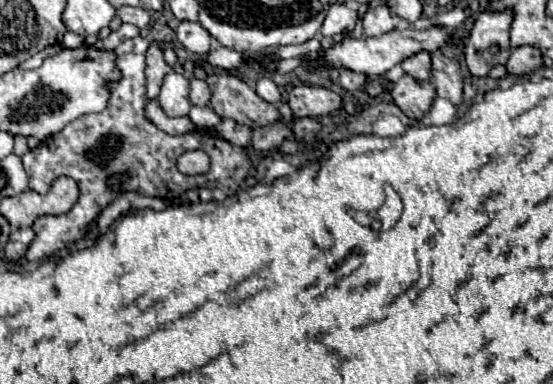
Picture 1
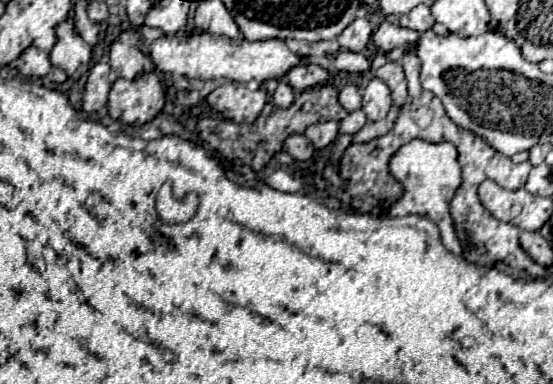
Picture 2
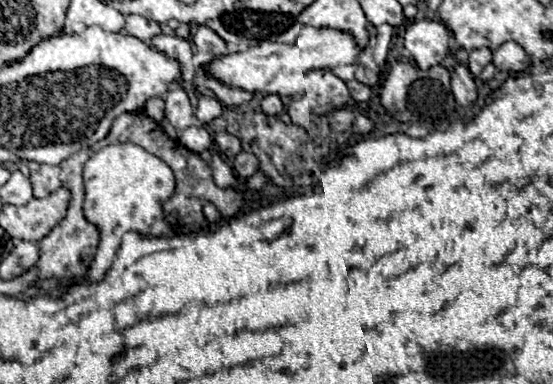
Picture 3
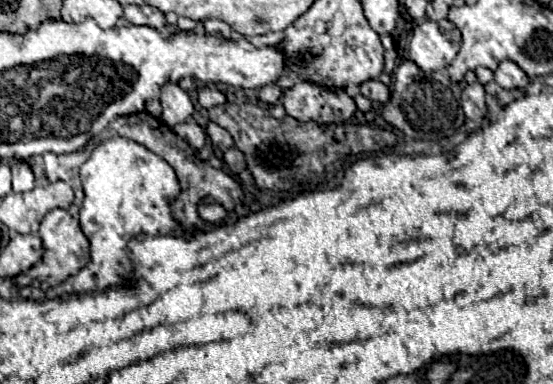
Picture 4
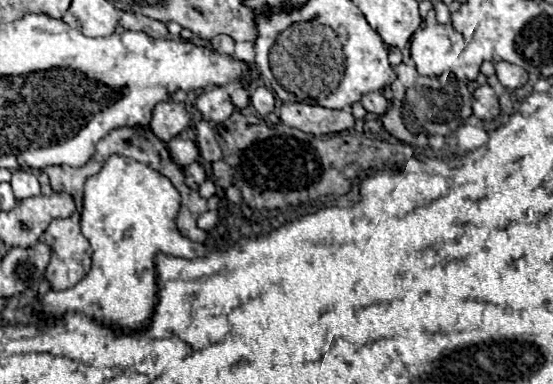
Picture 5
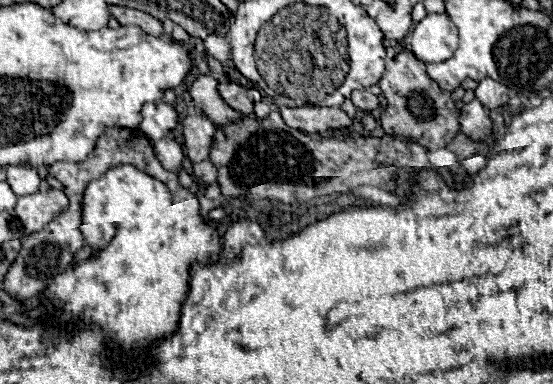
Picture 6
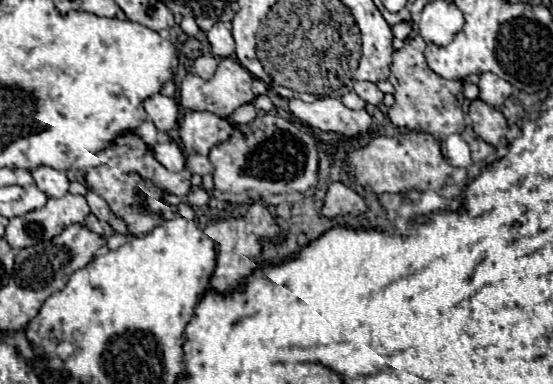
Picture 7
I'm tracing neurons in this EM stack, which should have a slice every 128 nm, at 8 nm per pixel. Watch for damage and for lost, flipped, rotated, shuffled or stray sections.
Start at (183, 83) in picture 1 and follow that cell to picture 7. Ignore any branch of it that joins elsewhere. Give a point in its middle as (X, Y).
(163, 110)

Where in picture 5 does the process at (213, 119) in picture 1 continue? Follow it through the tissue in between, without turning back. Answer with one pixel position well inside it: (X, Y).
(184, 152)

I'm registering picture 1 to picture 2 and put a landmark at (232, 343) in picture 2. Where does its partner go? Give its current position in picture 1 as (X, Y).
(320, 343)

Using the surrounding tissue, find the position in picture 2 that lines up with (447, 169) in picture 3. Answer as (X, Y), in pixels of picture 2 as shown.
(103, 178)

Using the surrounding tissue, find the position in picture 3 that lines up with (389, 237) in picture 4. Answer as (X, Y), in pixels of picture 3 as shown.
(387, 228)

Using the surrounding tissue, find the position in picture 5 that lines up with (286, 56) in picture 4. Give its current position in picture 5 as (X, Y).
(282, 64)

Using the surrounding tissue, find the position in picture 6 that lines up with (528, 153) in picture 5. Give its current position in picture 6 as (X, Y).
(537, 158)

